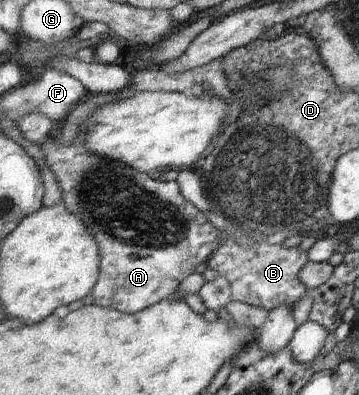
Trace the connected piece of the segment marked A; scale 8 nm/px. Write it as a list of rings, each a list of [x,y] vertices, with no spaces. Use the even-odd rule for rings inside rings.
[[[51,134],[41,145],[43,159],[56,177],[67,209],[87,225],[99,245],[102,272],[92,297],[94,304],[119,309],[123,313],[138,313],[177,294],[179,285],[195,273],[203,263],[208,264],[215,251],[222,245],[219,229],[203,213],[181,195],[176,182],[151,179],[150,175],[123,165],[121,161],[99,157],[87,149],[87,141],[75,138],[70,145],[63,145],[60,136]]]

